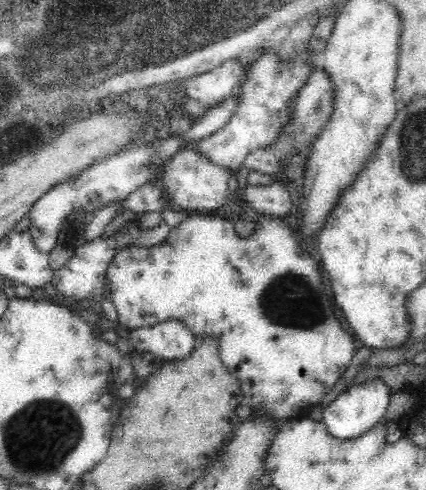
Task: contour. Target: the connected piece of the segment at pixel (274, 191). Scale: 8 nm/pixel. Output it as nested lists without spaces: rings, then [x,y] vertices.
[[[275,180],[267,186],[247,184],[243,196],[243,201],[246,202],[250,211],[257,211],[264,215],[284,218],[294,210],[294,204],[283,180]]]

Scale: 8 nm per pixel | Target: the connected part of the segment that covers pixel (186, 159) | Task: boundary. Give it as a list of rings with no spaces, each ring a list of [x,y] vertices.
[[[183,145],[162,168],[160,184],[168,200],[168,208],[174,211],[194,212],[216,210],[225,207],[231,197],[228,181],[230,169],[214,164],[206,155]]]

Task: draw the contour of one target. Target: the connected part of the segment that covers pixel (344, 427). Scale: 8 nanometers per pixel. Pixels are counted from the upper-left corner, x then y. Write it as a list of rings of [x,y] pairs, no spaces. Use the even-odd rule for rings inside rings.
[[[369,379],[361,385],[349,384],[325,407],[322,421],[327,431],[340,440],[358,438],[381,422],[386,414],[389,398],[390,389],[381,379]]]

